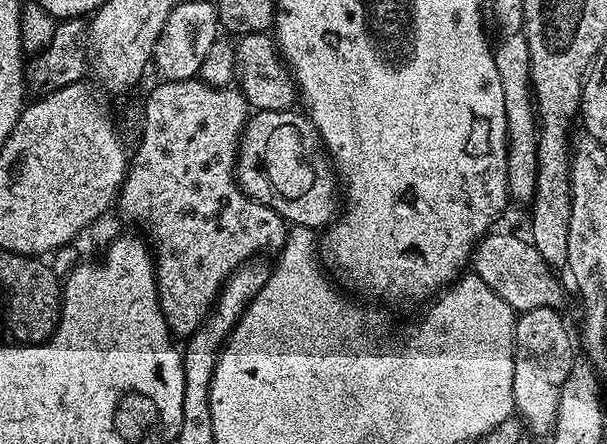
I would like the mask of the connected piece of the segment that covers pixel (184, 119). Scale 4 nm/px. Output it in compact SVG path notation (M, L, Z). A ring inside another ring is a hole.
M201 79L163 80L143 104L143 137L133 148L127 176L119 191L117 212L136 224L149 241L155 261L155 281L167 329L175 338L192 336L223 283L247 260L278 253L287 243L289 225L268 204L249 198L235 179L239 139L249 119L247 99L238 87L214 88Z

